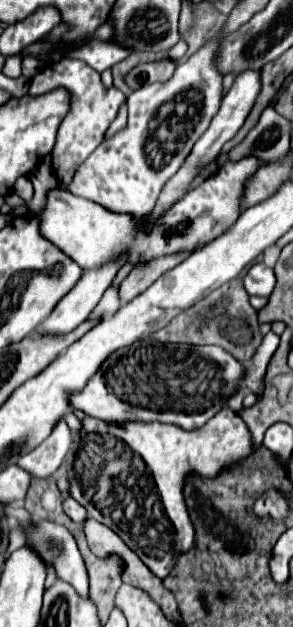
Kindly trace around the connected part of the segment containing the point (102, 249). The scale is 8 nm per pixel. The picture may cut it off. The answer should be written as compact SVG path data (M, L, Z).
M244 156L238 162L228 160L214 176L206 178L200 186L174 202L162 214L162 220L154 220L150 228L146 228L148 222L144 218L110 212L92 200L78 198L64 188L56 188L50 190L46 208L40 214L40 232L78 266L82 266L82 270L102 268L102 264L110 264L110 260L118 260L122 256L126 258L126 264L138 268L166 254L196 252L236 224L238 214L242 214L244 190L258 168L260 160L256 156Z

